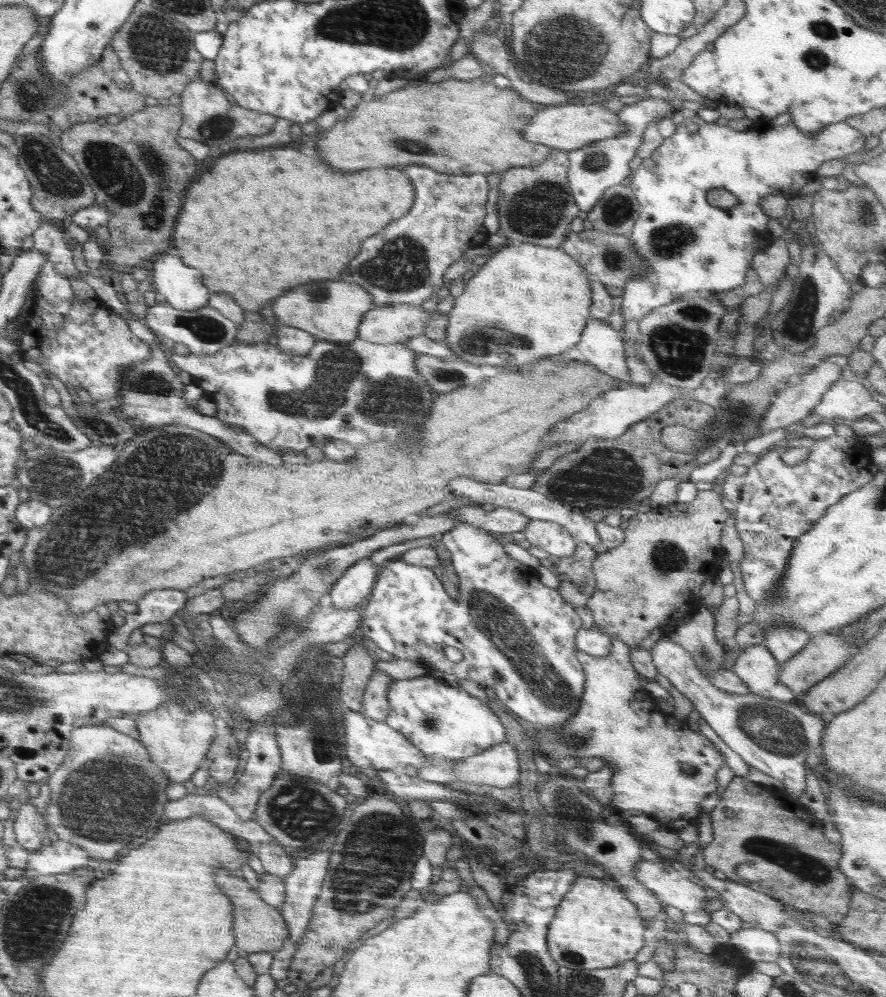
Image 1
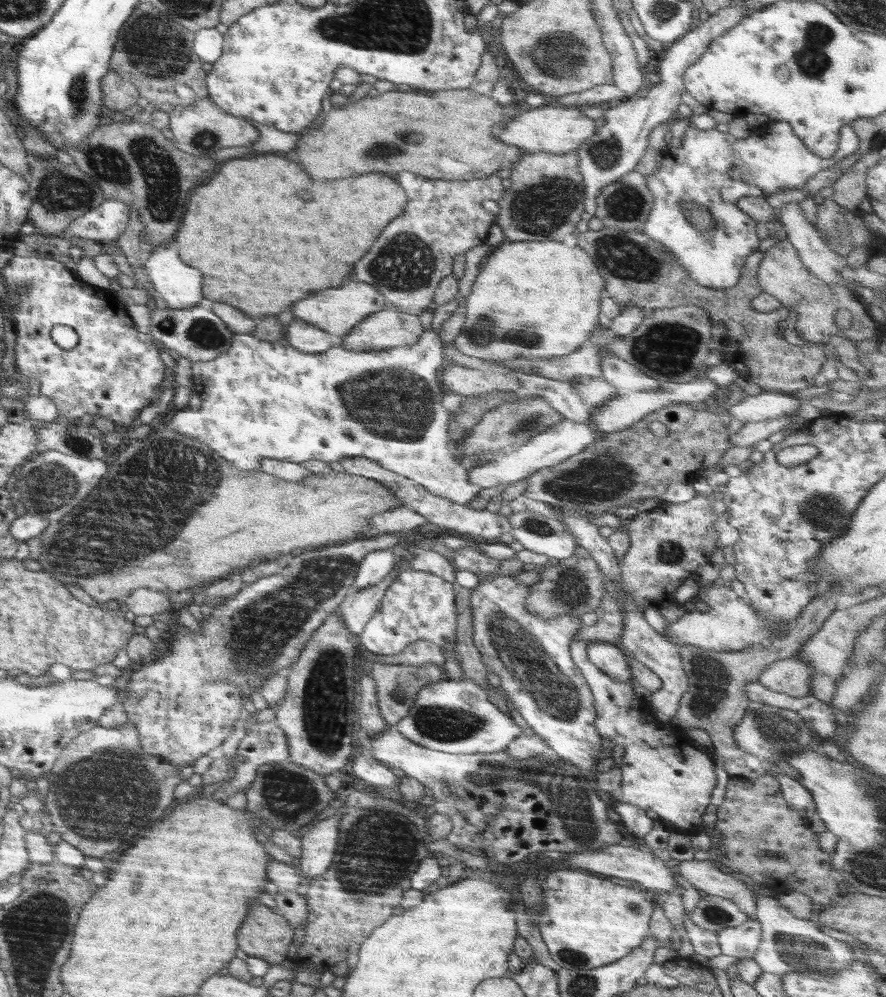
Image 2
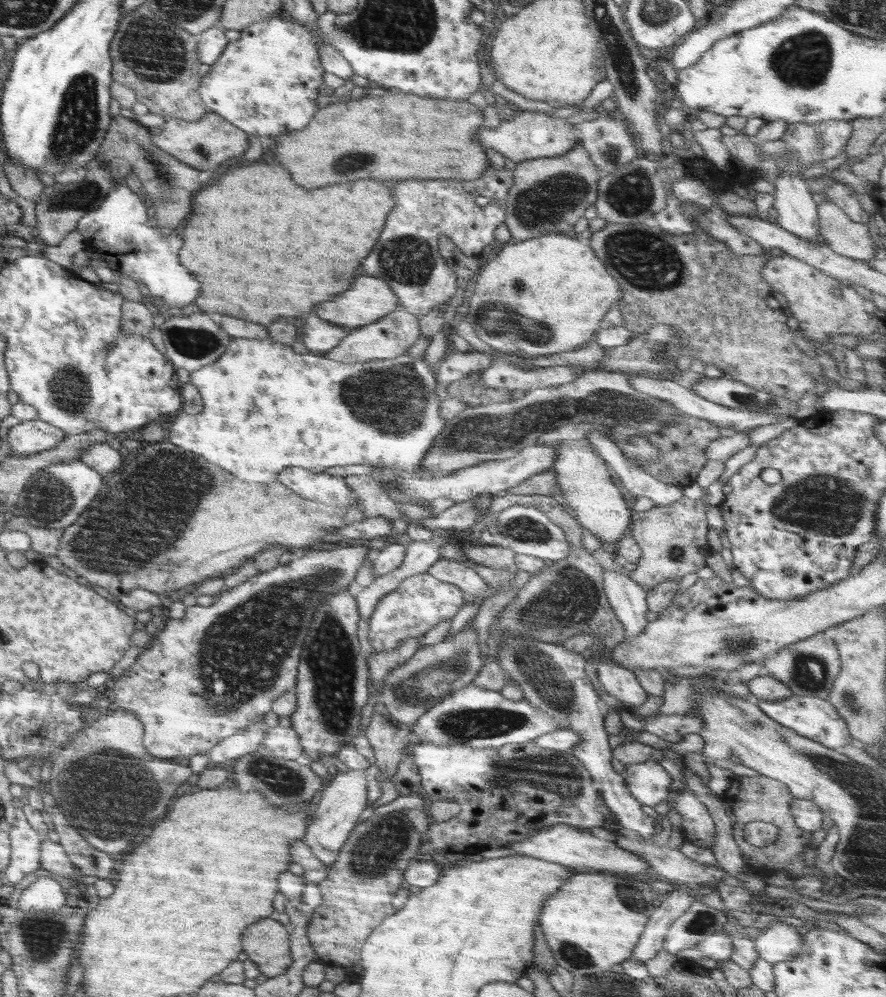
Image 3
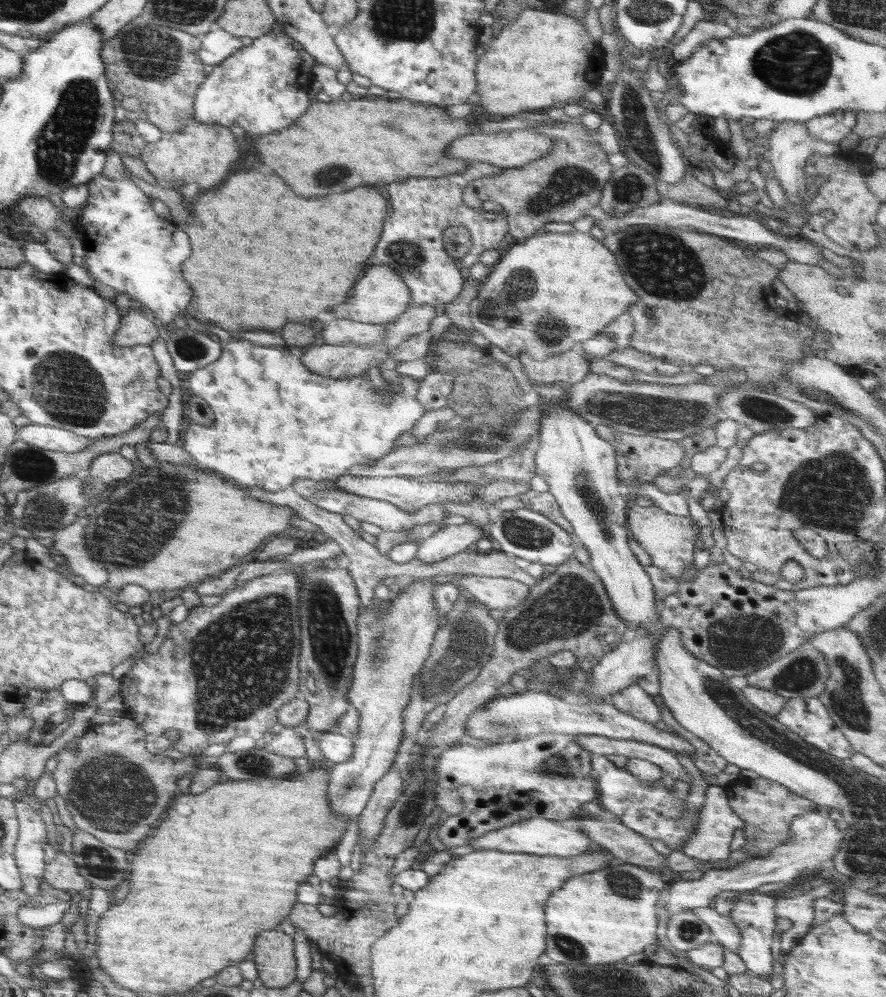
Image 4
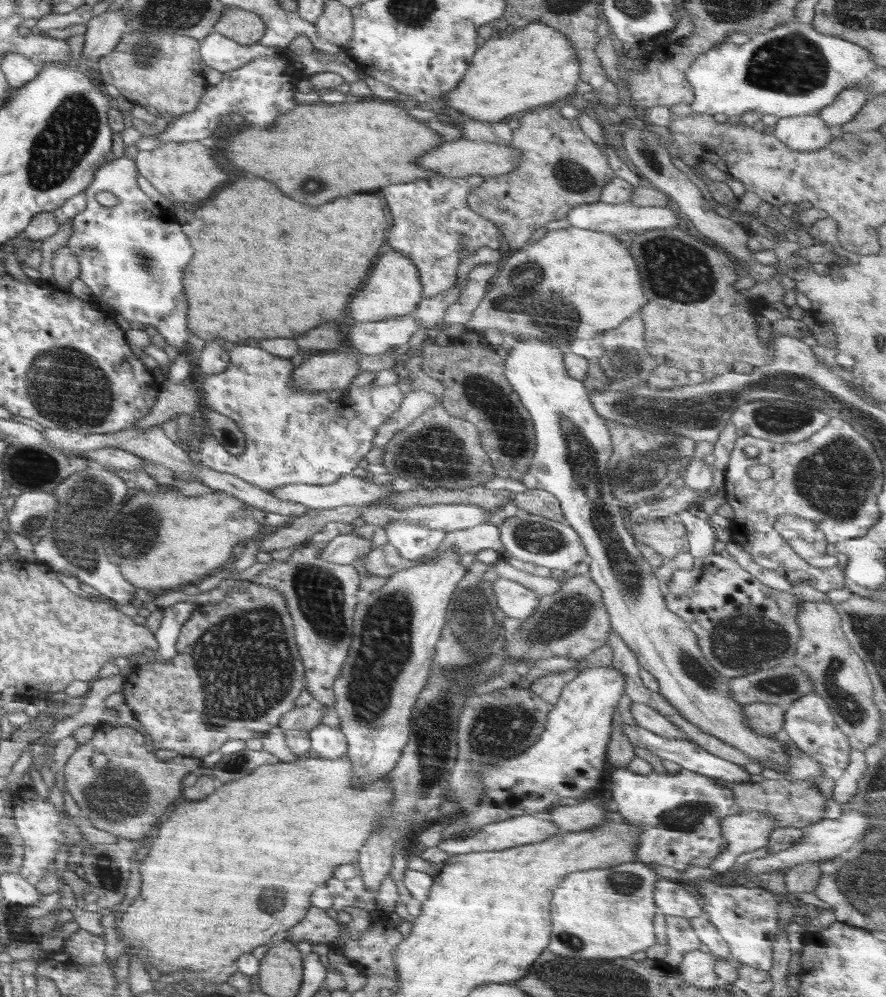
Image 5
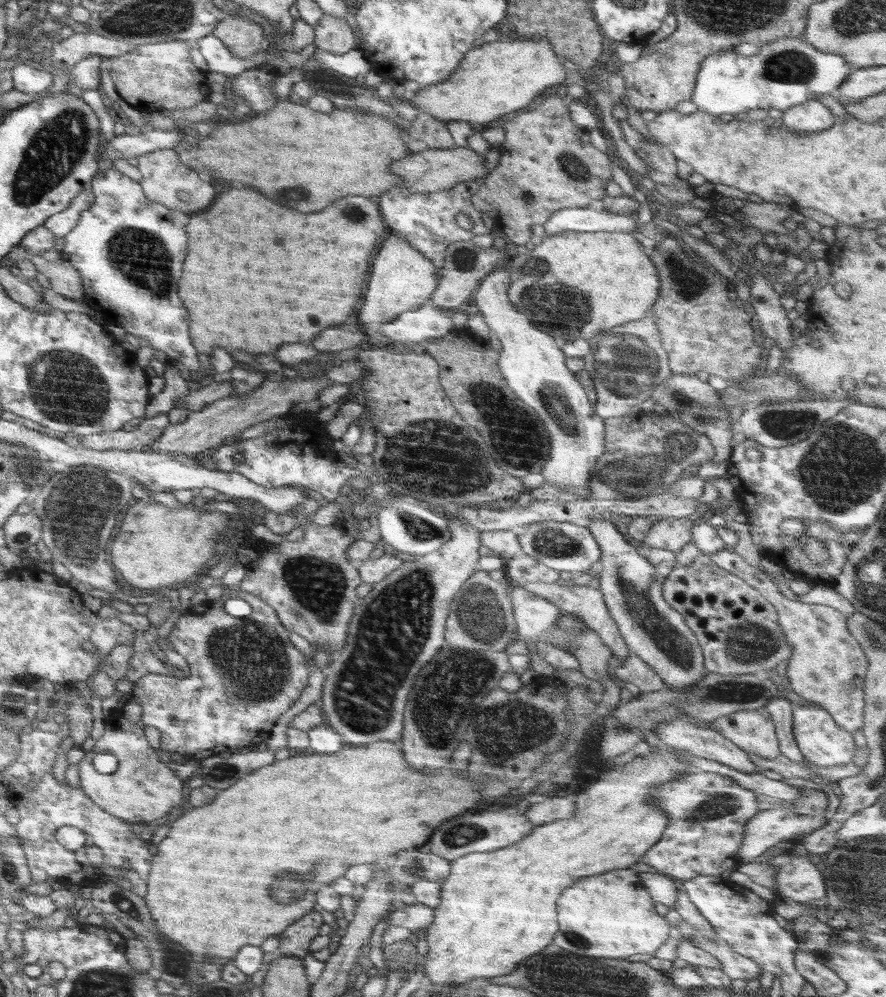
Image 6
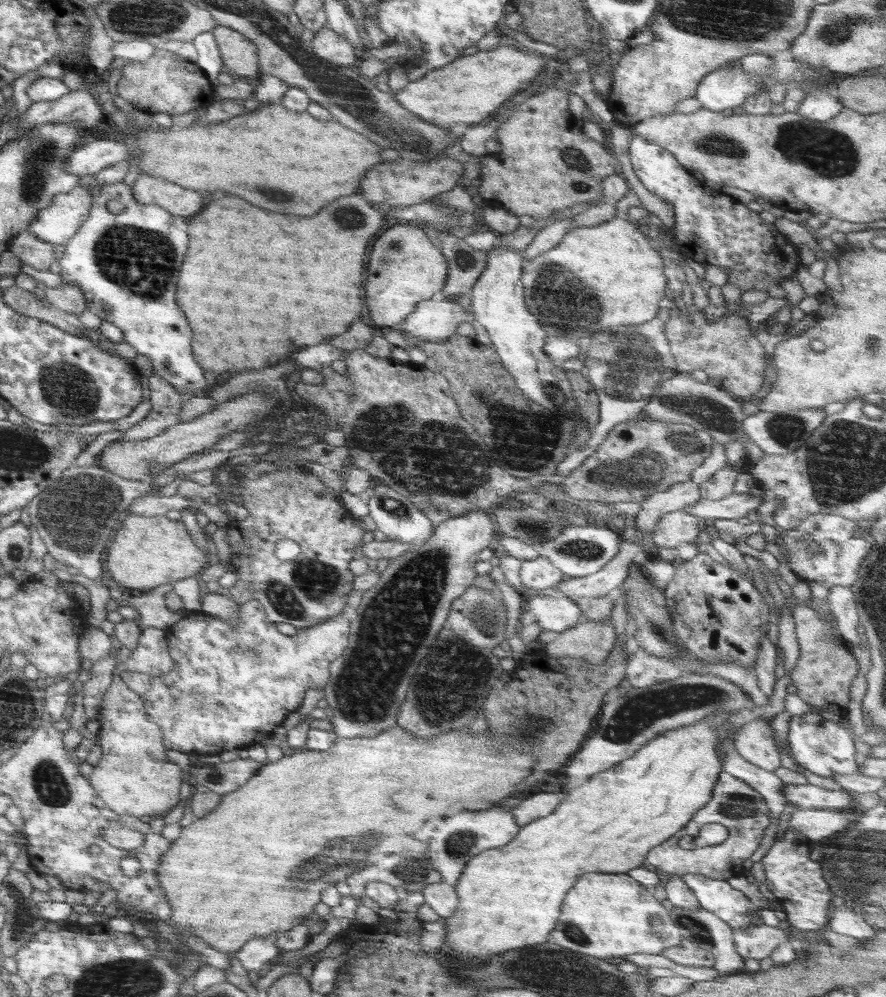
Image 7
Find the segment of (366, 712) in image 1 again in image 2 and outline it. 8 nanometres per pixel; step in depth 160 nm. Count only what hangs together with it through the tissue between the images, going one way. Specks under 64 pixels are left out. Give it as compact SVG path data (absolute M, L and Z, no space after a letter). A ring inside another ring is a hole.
M372 663L369 665L371 677L374 679L377 688L377 703L384 720L389 725L398 724L413 708L417 694L423 686L434 684L439 680L448 679L448 673L443 665L425 663L420 667L413 665L392 665Z

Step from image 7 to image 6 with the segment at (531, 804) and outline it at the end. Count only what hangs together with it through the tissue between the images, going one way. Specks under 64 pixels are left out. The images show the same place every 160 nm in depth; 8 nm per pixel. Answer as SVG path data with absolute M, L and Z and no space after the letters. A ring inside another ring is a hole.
M548 795L548 799L544 802L530 804L530 808L524 814L537 827L544 823L562 820L562 818L570 818L575 811L574 801L574 796L552 797Z

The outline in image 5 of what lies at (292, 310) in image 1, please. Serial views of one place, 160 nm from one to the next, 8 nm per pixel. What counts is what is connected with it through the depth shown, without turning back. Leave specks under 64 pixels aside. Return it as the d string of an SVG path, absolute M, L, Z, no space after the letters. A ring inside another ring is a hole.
M384 252L384 256L376 262L364 290L354 296L350 316L357 322L372 322L410 315L423 299L422 289L419 270L408 258L398 252Z

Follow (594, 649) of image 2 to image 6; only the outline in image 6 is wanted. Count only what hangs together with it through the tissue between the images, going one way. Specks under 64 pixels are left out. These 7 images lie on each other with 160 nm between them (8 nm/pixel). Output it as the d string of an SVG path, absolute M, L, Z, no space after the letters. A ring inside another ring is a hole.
M678 718L661 722L661 724L653 730L653 734L655 734L660 741L673 749L686 751L694 756L731 766L740 772L757 772L756 765L749 761L749 756L738 745L733 744L728 738L724 738L722 734L719 734L714 727L707 727L702 724L695 725L694 723L681 721Z

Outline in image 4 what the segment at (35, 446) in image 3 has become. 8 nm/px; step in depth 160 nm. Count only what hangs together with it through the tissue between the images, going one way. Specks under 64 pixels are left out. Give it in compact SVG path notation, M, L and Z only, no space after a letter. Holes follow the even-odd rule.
M31 423L18 427L17 438L45 450L76 453L91 445L93 439L53 426Z

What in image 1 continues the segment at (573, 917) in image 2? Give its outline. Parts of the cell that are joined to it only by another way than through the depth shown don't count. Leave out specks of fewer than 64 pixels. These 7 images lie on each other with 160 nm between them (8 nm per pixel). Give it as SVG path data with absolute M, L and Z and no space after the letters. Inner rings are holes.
M576 877L548 925L548 953L563 969L596 970L633 960L647 944L643 918L620 888L592 877Z

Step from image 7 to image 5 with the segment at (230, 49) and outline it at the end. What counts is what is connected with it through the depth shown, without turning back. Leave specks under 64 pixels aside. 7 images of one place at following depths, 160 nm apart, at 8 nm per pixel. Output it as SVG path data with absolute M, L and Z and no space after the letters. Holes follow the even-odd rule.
M226 7L213 30L240 45L257 44L266 33L265 24L256 13L238 7Z

